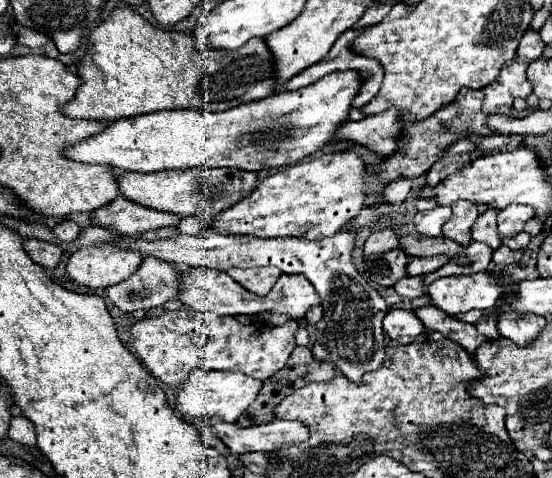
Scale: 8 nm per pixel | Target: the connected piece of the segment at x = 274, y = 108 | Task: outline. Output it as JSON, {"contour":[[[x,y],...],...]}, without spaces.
{"contour":[[[332,73],[300,91],[274,93],[222,113],[176,109],[118,119],[100,133],[64,149],[64,157],[138,173],[186,167],[238,167],[244,171],[290,167],[332,141],[336,129],[348,121],[356,89],[360,89],[360,73]]]}

